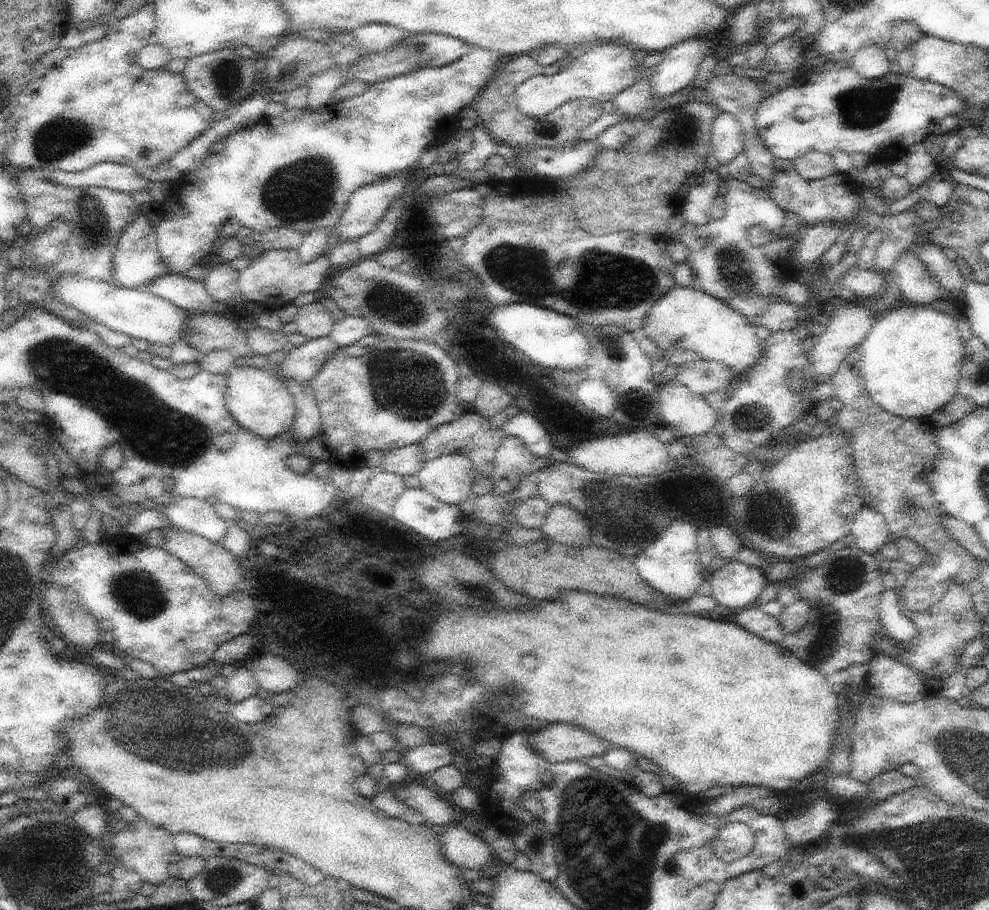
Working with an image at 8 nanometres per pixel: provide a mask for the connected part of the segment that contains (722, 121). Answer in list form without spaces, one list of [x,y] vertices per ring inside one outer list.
[[[715,112],[713,120],[711,120],[711,150],[713,150],[713,158],[715,162],[721,166],[725,166],[733,156],[737,156],[743,148],[743,138],[741,138],[741,130],[739,124],[733,116],[723,114],[723,112]]]

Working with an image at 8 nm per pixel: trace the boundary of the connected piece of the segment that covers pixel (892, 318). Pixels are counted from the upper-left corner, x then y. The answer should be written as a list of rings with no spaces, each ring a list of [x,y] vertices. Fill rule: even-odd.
[[[897,302],[889,308],[865,334],[863,346],[857,348],[861,362],[861,380],[865,382],[867,396],[877,408],[899,418],[927,420],[933,412],[943,408],[955,394],[959,382],[959,368],[963,364],[963,342],[953,318],[933,310],[931,306],[915,306]]]

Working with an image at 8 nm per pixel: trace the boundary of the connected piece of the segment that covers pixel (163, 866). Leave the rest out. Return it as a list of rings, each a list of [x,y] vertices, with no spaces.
[[[137,818],[137,820],[133,820],[131,824],[127,824],[127,828],[125,828],[123,832],[111,834],[109,846],[113,848],[115,858],[117,858],[125,868],[131,868],[133,872],[137,872],[137,876],[141,878],[143,884],[157,886],[157,884],[161,884],[163,880],[169,878],[169,872],[167,872],[169,856],[175,854],[173,836],[171,836],[169,832],[165,832],[165,830],[161,830],[161,828],[155,828],[153,824]]]

